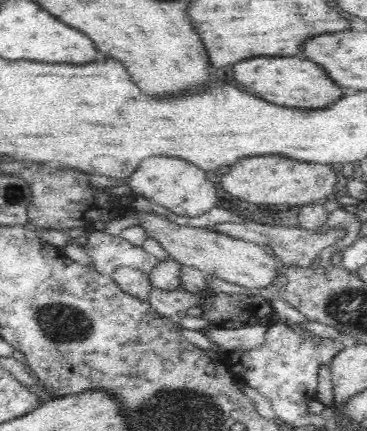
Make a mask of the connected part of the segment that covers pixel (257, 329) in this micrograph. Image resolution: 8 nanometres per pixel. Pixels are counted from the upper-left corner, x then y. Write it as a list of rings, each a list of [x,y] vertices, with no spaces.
[[[264,323],[253,325],[252,327],[244,327],[240,329],[212,329],[205,334],[210,341],[214,342],[218,347],[224,349],[226,352],[241,353],[250,349],[258,348],[264,345],[266,341],[266,333],[268,327]]]

